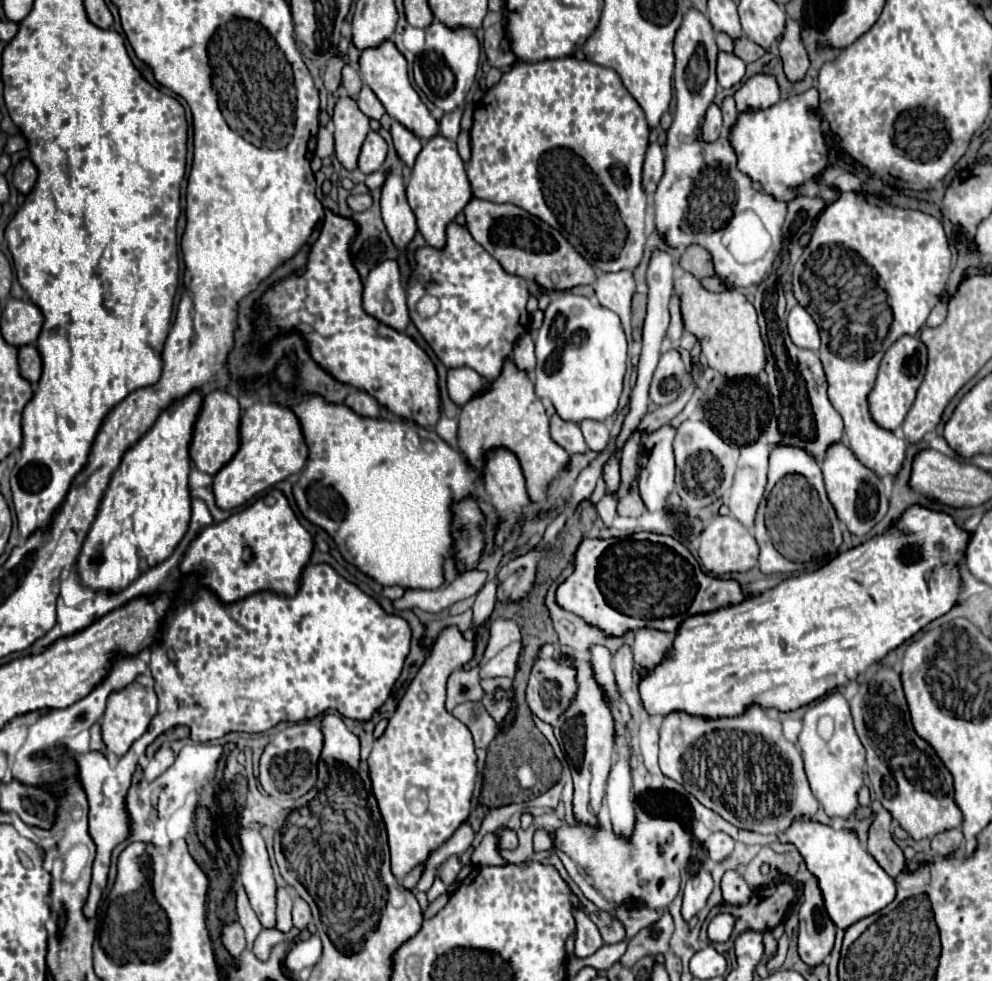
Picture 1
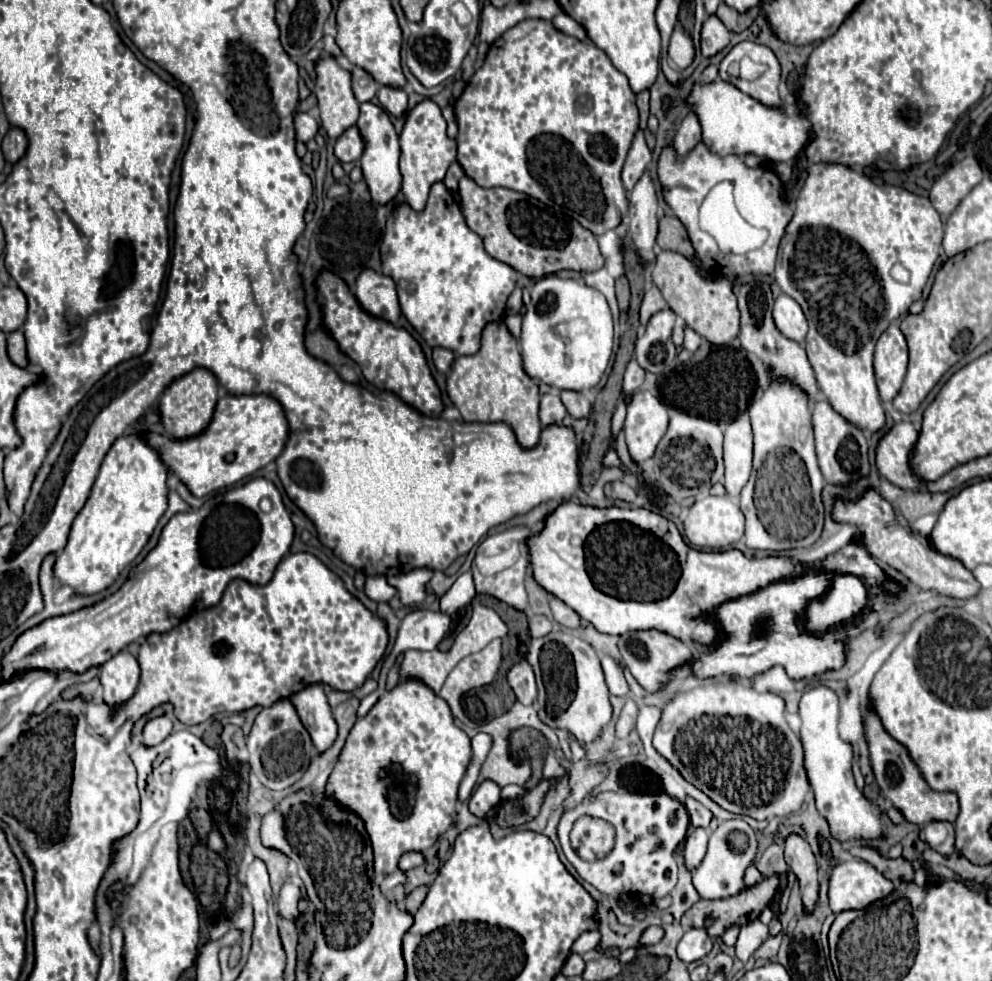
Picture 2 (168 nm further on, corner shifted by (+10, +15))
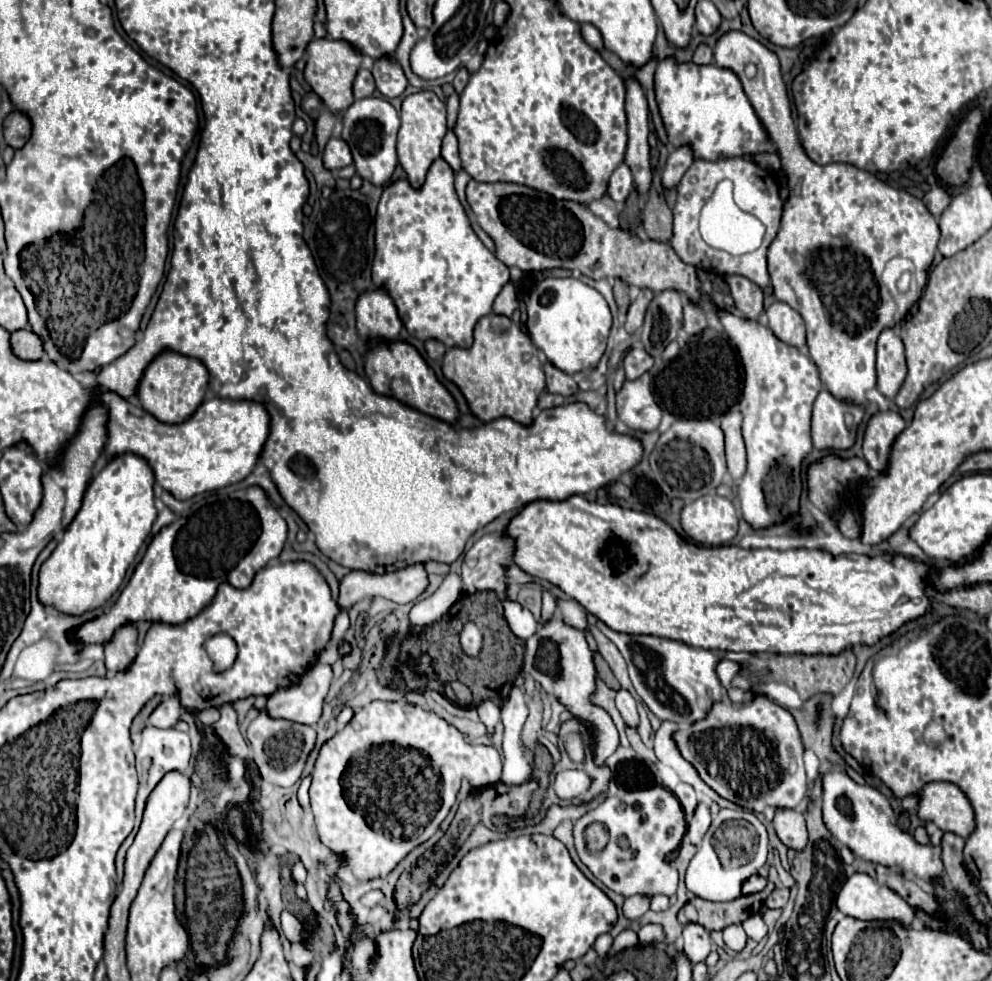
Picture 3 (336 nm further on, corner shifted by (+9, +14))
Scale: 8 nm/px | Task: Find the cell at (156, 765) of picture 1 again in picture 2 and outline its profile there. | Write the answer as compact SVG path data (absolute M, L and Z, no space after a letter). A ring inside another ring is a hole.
M158 716L146 722L144 726L144 744L146 746L156 746L160 744L168 734L172 732L172 718L170 716Z

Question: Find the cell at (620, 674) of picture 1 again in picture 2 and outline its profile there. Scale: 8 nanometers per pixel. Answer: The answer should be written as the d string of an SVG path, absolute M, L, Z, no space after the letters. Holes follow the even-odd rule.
M602 656L602 670L604 670L610 694L626 698L628 692L630 692L630 688L628 688L628 682L626 682L626 678L624 678L622 668L618 666L618 662L614 658L610 658L610 656Z

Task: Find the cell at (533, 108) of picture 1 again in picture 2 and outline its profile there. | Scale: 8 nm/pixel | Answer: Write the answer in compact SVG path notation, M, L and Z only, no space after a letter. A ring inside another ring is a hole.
M526 18L522 22L518 22L514 28L506 30L496 42L492 42L486 60L482 64L482 68L478 68L474 72L474 76L470 78L470 82L466 84L462 96L458 98L456 106L456 122L458 122L458 136L456 136L456 144L458 144L458 162L464 168L466 176L472 178L478 186L484 188L492 188L492 186L502 186L502 188L510 188L528 196L534 196L540 202L550 202L550 206L558 206L562 212L566 212L568 216L576 218L584 228L592 230L596 236L600 236L602 232L616 228L622 220L622 216L626 214L628 208L628 200L626 200L626 190L622 186L620 180L620 170L622 164L626 160L626 154L630 150L632 138L638 130L638 108L636 108L636 94L630 90L630 84L626 80L626 76L622 72L618 72L610 58L596 48L590 40L582 42L574 36L568 36L564 32L558 32L550 20L542 20L542 18Z

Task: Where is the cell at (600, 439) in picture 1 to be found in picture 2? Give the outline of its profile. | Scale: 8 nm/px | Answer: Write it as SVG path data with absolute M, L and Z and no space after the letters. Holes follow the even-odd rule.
M560 390L560 398L566 406L566 410L574 416L574 418L582 418L590 414L590 402L582 392L562 392Z

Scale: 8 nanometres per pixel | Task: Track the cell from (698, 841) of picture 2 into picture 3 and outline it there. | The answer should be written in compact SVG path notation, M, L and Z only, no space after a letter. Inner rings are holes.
M699 803L699 807L695 809L695 815L693 815L693 819L689 821L689 827L687 827L687 839L693 845L701 845L701 839L705 837L709 825L711 825L709 809L703 803Z

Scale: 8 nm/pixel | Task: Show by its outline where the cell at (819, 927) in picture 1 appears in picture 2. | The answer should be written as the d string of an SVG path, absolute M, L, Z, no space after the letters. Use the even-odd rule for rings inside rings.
M790 834L784 840L784 856L788 868L798 876L802 900L806 912L810 912L818 900L818 866L816 856L810 850L810 844L800 834Z

